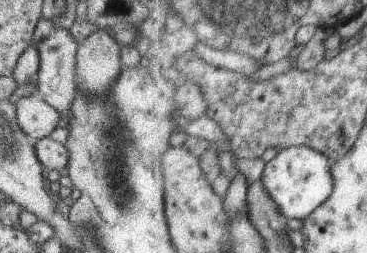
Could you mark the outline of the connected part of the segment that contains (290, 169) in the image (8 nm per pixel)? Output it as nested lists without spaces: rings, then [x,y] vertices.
[[[303,144],[284,149],[265,165],[261,180],[278,208],[289,219],[304,220],[320,208],[334,190],[333,161],[323,152]]]

